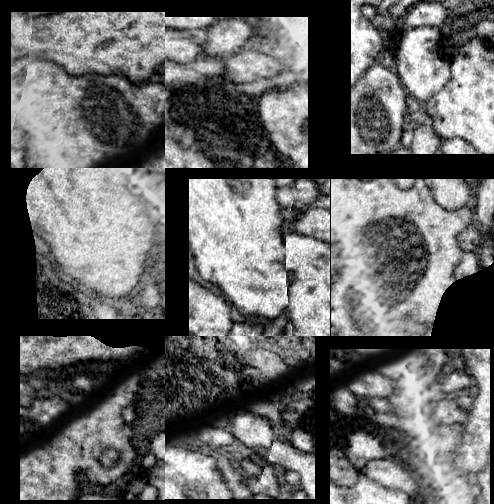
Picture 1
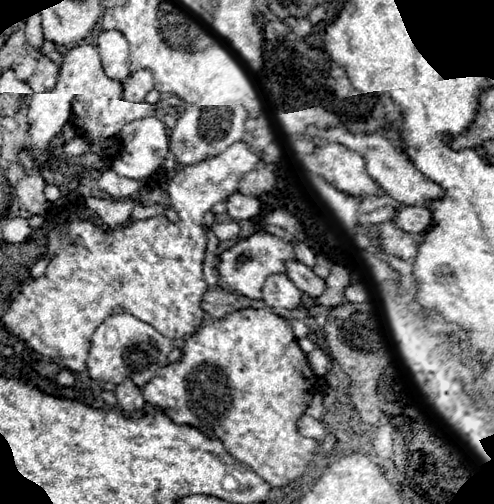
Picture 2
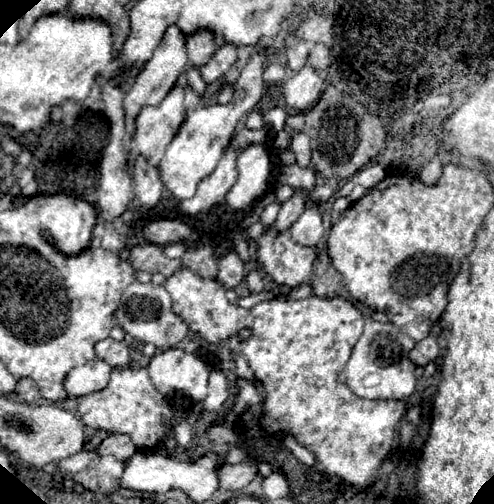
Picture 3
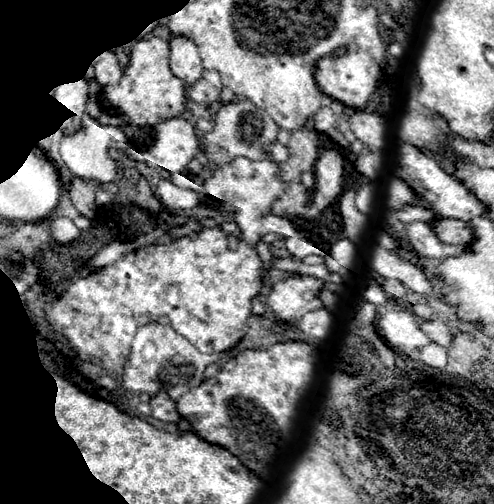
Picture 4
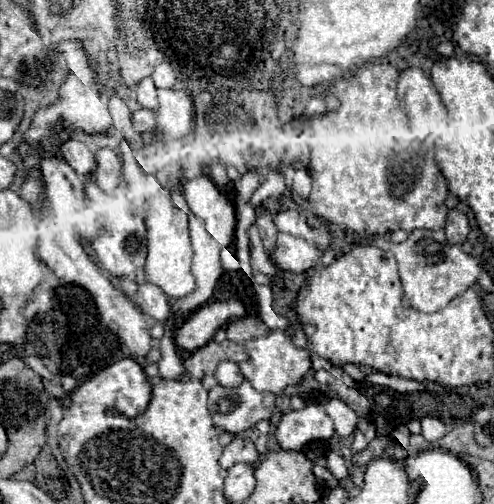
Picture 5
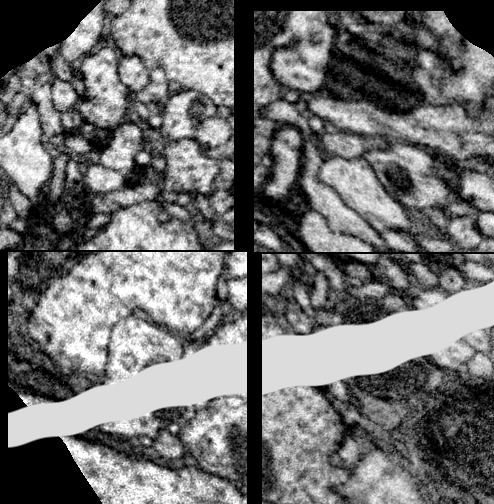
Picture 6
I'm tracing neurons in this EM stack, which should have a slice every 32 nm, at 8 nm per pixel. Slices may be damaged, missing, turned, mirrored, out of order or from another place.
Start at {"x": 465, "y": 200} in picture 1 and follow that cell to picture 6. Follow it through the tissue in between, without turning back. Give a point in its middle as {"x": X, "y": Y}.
{"x": 134, "y": 76}

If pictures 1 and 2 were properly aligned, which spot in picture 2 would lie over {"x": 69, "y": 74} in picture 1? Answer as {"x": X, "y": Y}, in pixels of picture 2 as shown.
{"x": 223, "y": 438}

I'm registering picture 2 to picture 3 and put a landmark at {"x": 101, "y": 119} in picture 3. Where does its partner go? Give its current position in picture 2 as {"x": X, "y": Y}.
{"x": 366, "y": 111}

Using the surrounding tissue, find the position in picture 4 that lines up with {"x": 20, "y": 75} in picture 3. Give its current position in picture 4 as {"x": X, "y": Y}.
{"x": 451, "y": 43}

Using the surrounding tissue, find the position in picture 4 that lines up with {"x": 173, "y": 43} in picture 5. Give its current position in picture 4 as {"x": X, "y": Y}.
{"x": 453, "y": 390}

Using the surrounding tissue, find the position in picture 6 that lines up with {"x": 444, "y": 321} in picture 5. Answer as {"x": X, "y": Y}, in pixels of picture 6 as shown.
{"x": 98, "y": 332}

